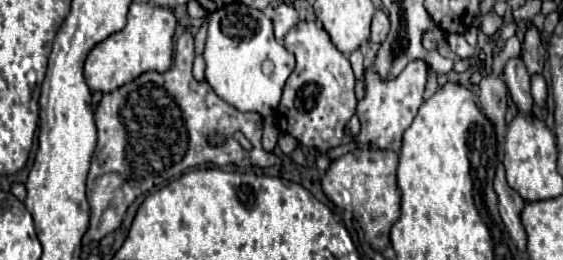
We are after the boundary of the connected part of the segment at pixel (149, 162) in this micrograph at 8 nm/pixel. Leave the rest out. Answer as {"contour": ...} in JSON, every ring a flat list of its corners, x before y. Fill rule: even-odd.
{"contour":[[185,30,177,38,175,62,167,72,145,72,123,88,103,96,95,112,97,150,91,158,87,180,91,224,85,244,115,232,137,196,147,194,167,180,179,178,193,166,235,164,243,168,261,166,261,162,267,160,269,166,275,164,275,154,269,154,267,158,267,152,261,148,261,116,255,112,239,112,223,102,207,82,197,82,191,74,193,58,193,36,189,30],[211,132,219,132,227,138,223,148,207,144,207,134],[241,138,245,138,253,148,247,150,241,144]]}

